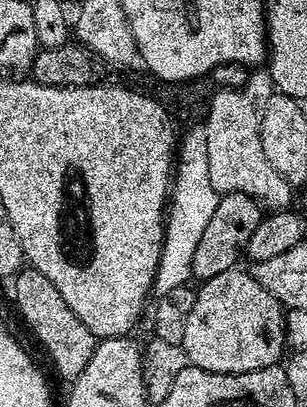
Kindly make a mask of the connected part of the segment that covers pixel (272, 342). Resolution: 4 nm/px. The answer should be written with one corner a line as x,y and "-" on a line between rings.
233,267
222,271
222,275
214,275
196,289
194,307
190,307
190,315
186,315
179,345
193,369
245,373
277,364
279,357
285,356
282,340
285,329
280,302
252,277
251,272
244,270
243,273
240,267

